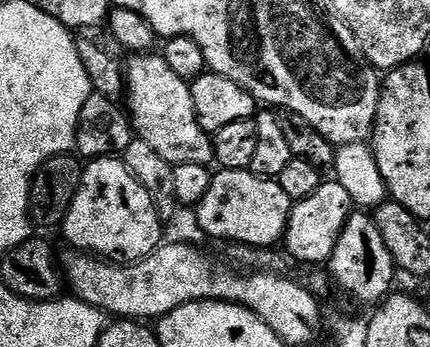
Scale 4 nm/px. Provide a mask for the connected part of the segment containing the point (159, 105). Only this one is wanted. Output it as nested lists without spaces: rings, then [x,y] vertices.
[[[158,53],[137,54],[126,59],[125,106],[129,111],[132,131],[145,140],[145,144],[150,144],[161,160],[170,162],[172,166],[190,162],[211,166],[214,163],[211,135],[201,128],[197,108],[193,108],[191,83],[174,74]]]

